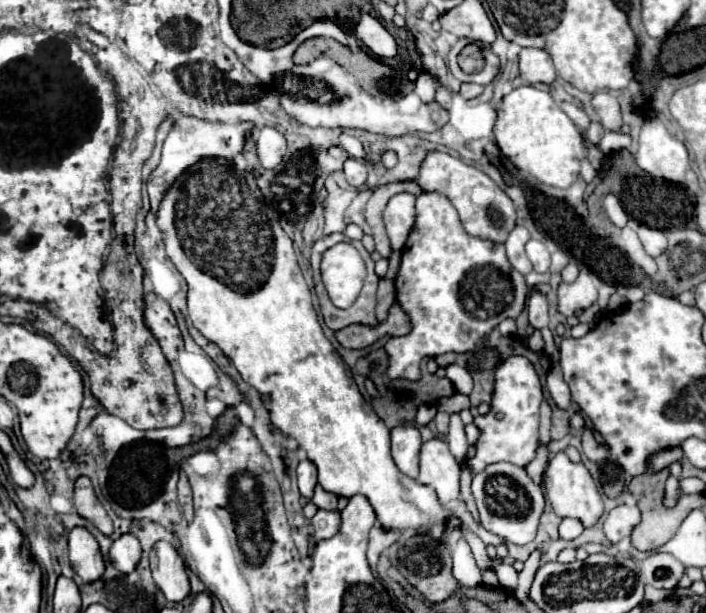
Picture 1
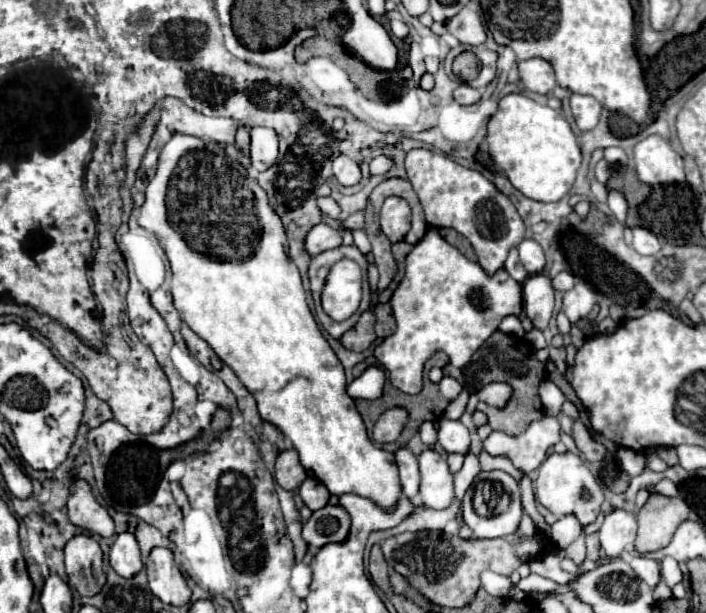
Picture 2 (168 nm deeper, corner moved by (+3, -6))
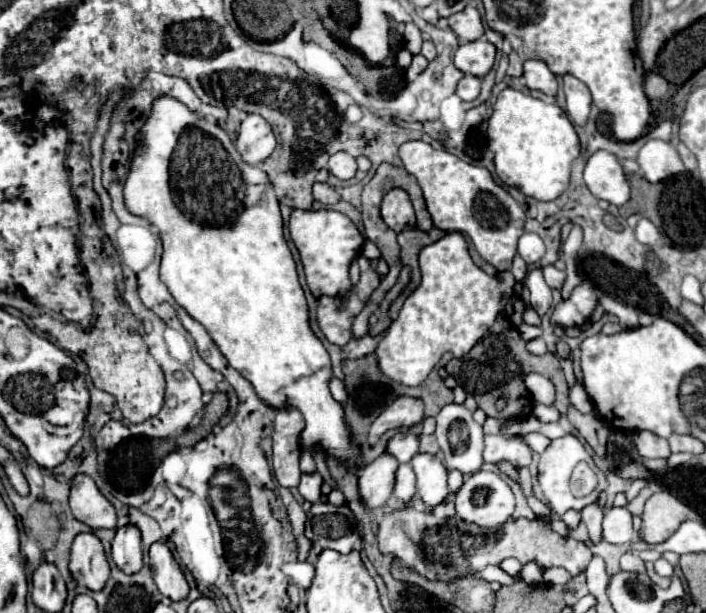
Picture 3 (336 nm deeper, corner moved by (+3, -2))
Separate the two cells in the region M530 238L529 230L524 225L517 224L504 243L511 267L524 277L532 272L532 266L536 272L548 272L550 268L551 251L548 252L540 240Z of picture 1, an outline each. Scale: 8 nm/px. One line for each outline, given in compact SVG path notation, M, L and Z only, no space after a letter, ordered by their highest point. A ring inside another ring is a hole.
M517 224L507 236L506 243L504 243L507 260L511 267L524 277L532 272L532 263L529 262L525 252L525 246L530 238L529 230L524 225Z
M530 240L525 246L526 257L536 272L548 272L550 268L550 252L540 240Z

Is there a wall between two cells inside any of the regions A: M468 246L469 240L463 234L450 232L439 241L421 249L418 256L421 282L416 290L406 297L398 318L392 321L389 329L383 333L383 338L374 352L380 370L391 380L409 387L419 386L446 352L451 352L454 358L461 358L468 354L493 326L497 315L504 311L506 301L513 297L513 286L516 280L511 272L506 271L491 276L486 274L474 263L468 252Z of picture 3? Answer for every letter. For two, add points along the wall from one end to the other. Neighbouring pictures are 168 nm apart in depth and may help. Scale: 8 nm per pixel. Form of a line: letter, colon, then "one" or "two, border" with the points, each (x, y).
A: one

